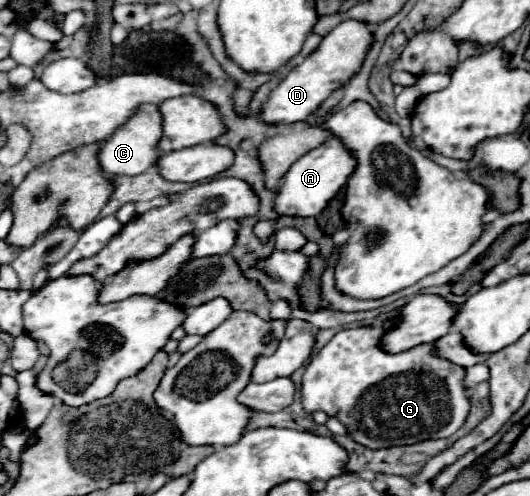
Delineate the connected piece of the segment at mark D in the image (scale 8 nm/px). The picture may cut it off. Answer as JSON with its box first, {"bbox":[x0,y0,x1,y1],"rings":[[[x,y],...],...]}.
{"bbox":[263,20,375,124],"rings":[[[345,20],[327,36],[323,36],[321,44],[315,52],[311,52],[299,66],[295,66],[269,94],[269,100],[263,110],[263,120],[267,124],[291,124],[309,120],[319,104],[337,88],[343,88],[349,82],[349,76],[361,68],[365,62],[365,52],[369,52],[369,44],[373,44],[375,36],[371,32],[371,24],[365,20]]]}

